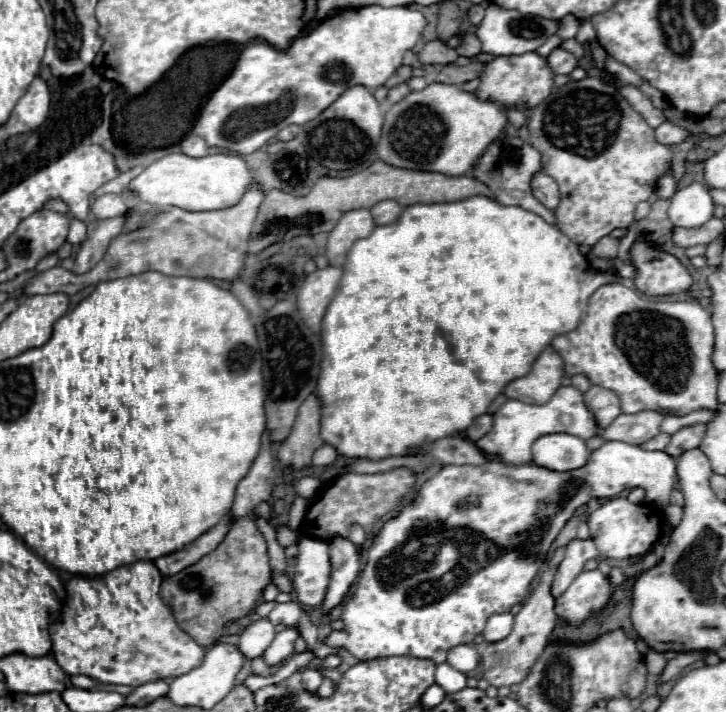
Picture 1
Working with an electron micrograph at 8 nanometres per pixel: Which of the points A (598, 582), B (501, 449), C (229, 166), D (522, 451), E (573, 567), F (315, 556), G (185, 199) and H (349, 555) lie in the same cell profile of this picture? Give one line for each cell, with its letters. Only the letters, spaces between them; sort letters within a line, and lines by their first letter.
A
B D
C G
E
F
H

